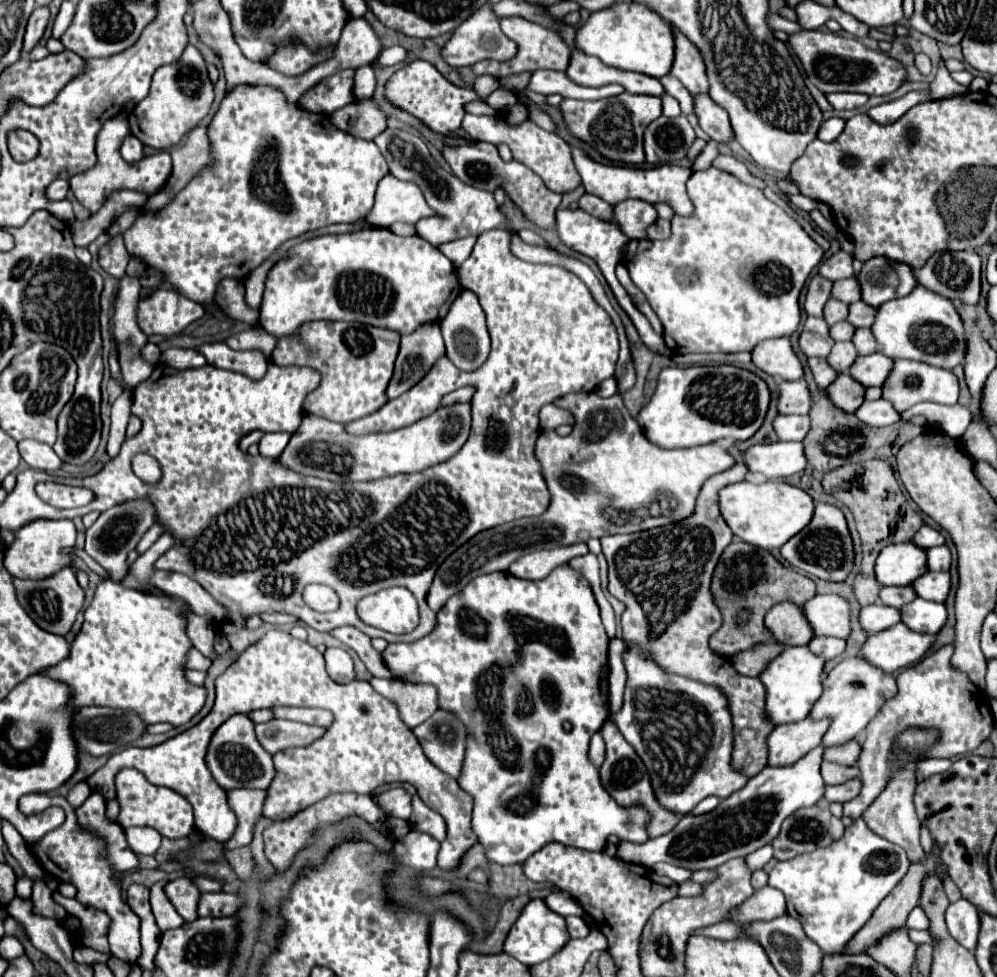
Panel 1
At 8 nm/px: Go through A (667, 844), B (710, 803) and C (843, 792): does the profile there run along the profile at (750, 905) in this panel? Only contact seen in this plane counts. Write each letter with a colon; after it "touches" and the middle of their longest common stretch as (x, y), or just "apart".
A: apart
B: apart
C: apart

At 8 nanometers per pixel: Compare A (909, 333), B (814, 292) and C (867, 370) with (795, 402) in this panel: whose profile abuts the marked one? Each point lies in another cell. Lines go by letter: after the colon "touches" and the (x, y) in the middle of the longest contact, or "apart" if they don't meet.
A: apart
B: apart
C: apart

